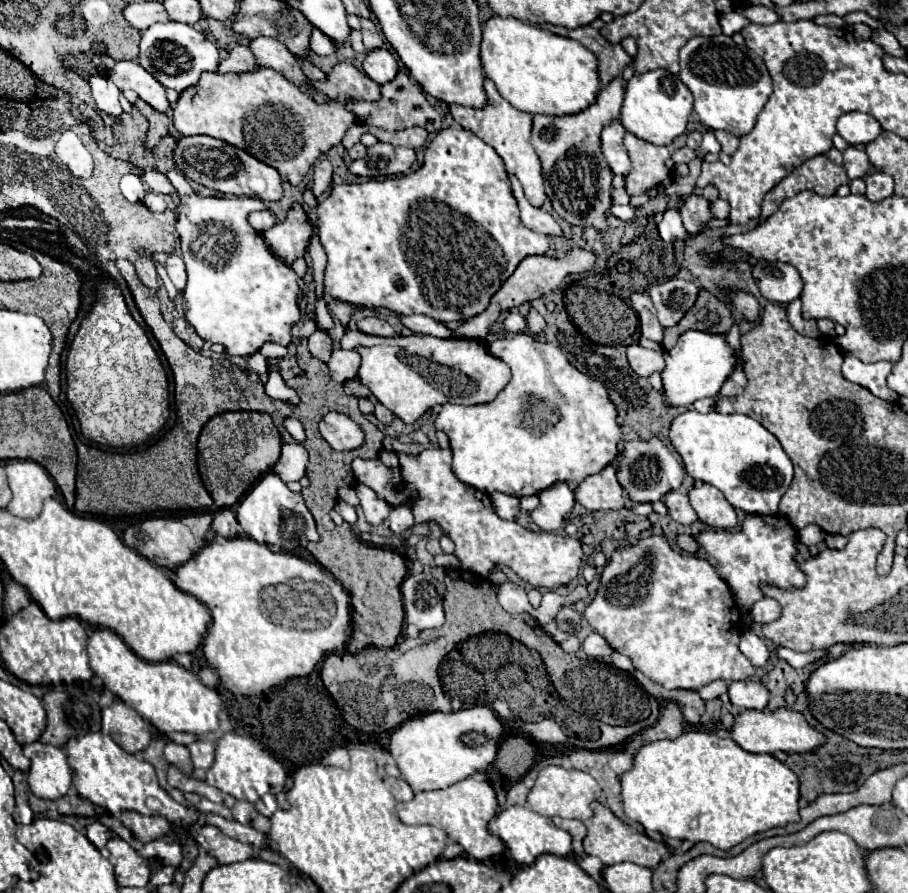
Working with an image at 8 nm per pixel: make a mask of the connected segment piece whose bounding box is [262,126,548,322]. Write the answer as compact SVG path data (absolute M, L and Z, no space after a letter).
M458 126L440 130L428 142L426 160L414 174L381 180L366 178L361 183L334 186L332 194L318 202L316 216L318 220L312 224L304 208L295 204L284 222L274 224L262 234L270 252L290 266L294 260L304 257L311 238L317 234L328 256L326 294L364 308L386 308L396 314L426 314L438 322L442 322L442 310L460 312L464 316L462 320L484 312L490 298L516 270L520 260L532 254L546 254L548 250L548 236L532 232L522 224L502 158L478 136Z

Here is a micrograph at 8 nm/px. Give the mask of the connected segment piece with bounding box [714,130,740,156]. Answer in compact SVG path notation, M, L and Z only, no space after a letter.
M716 130L714 134L716 134L716 138L718 138L720 146L722 146L722 152L728 154L728 156L732 156L736 152L736 148L738 148L740 138L734 136L734 134L730 134L730 132L724 132L724 130Z

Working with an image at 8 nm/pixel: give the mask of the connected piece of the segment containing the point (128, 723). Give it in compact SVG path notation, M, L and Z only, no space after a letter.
M116 700L110 708L102 710L102 734L112 736L112 740L128 754L146 750L152 740L140 714L122 700Z

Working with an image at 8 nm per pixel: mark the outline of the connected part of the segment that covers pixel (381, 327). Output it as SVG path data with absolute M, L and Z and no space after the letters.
M378 316L362 318L358 322L358 330L364 334L372 334L372 336L386 336L386 338L394 336L394 328L386 320L380 320Z

